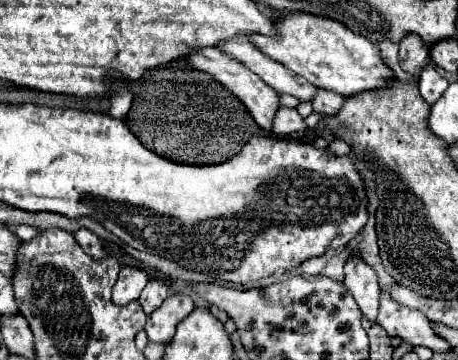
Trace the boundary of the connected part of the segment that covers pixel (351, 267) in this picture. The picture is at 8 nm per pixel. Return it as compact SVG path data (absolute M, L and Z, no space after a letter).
M351 253L345 263L345 287L353 293L359 309L369 321L375 321L379 311L379 283L375 269L361 259L359 253Z

